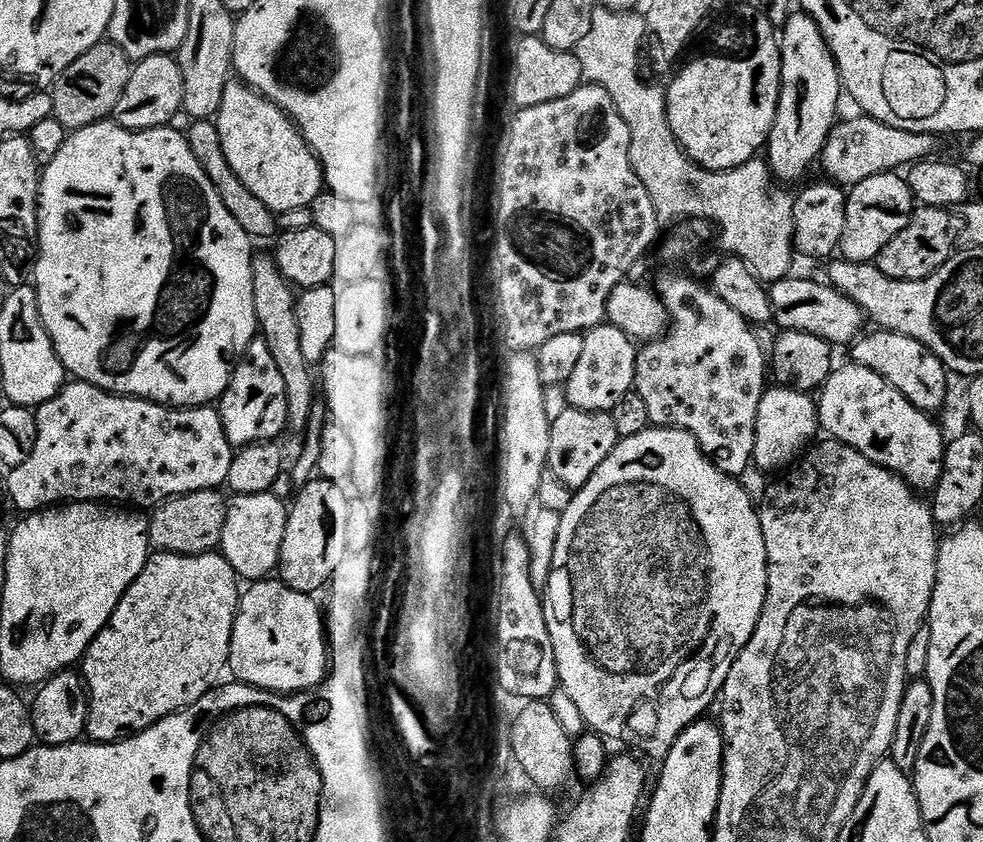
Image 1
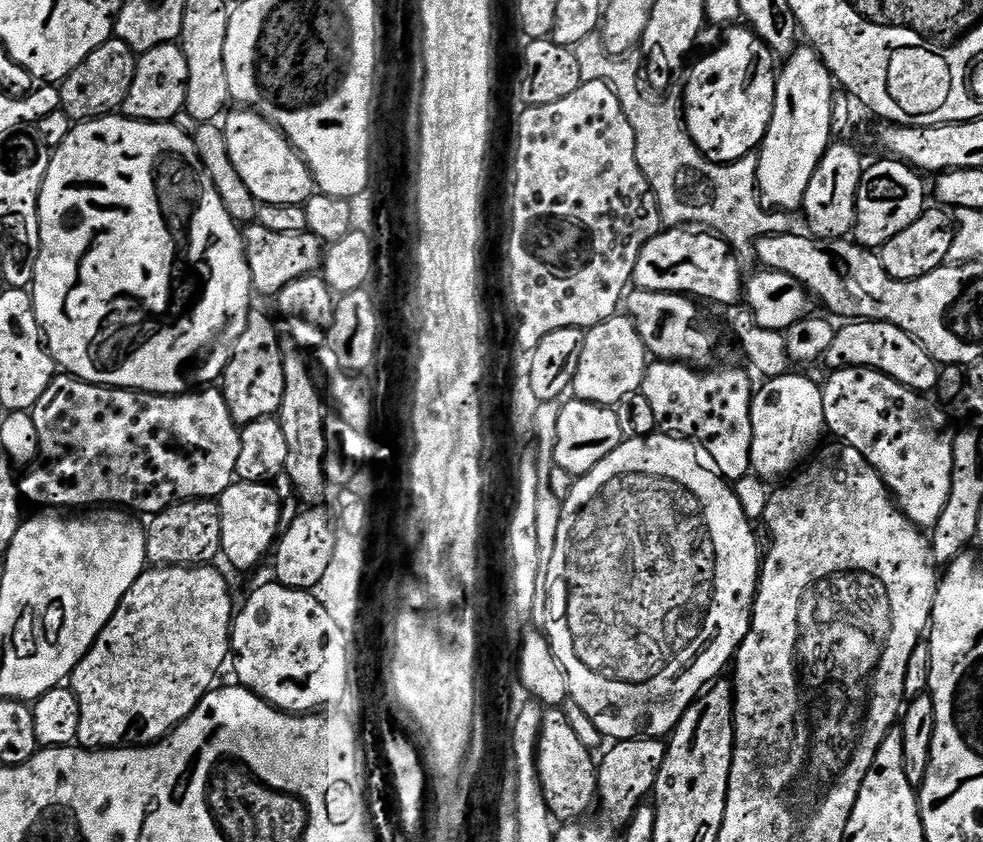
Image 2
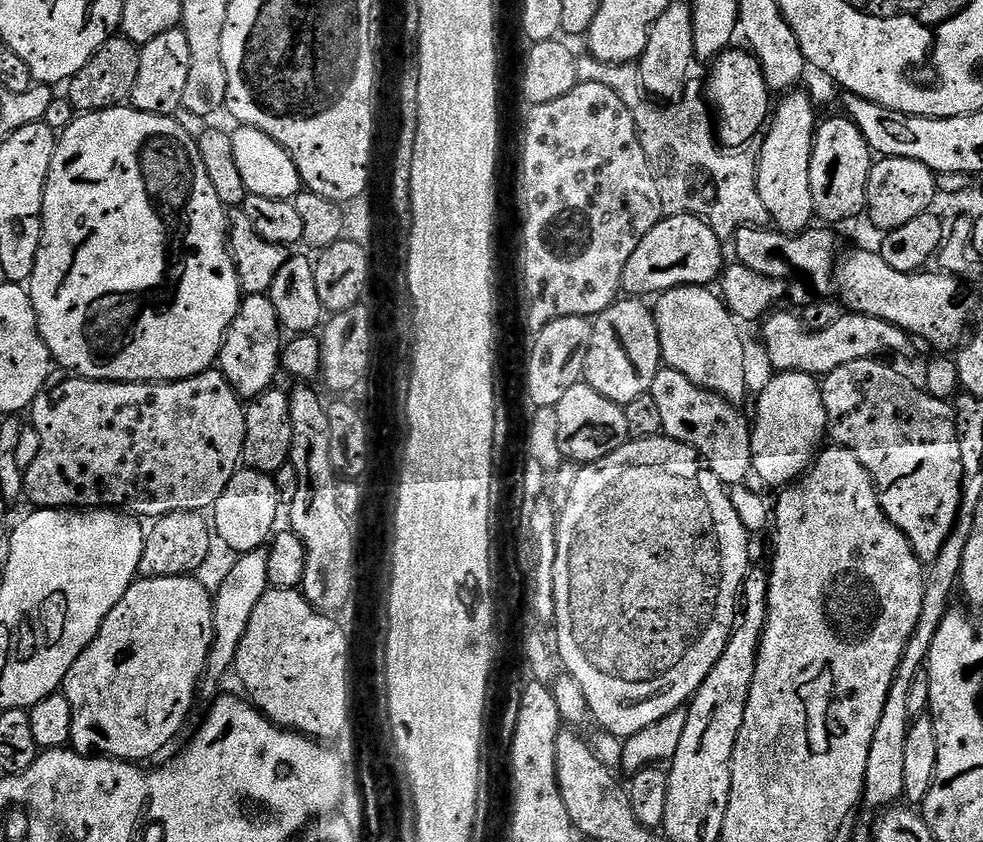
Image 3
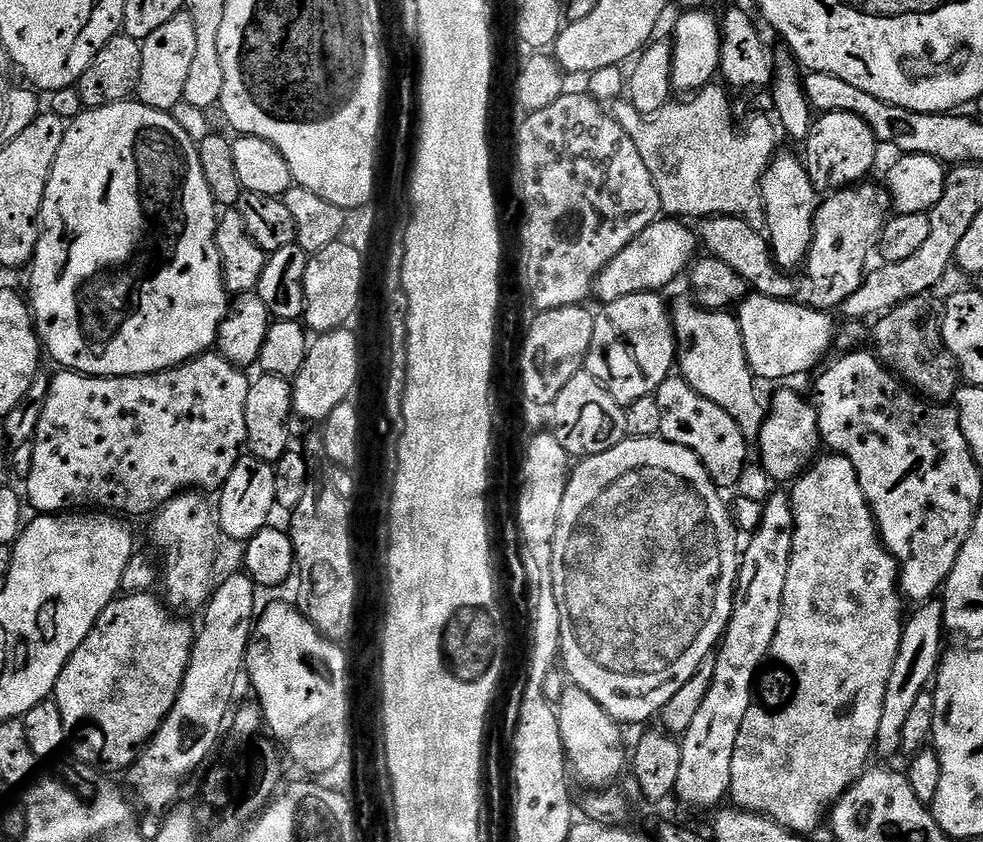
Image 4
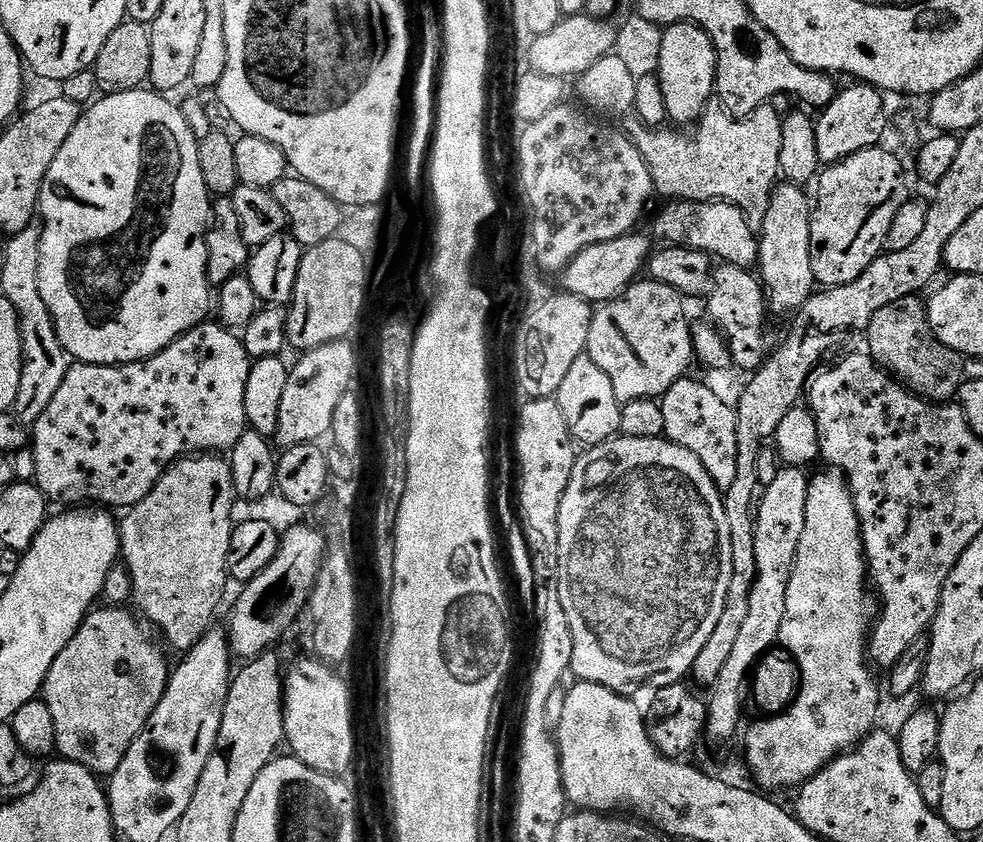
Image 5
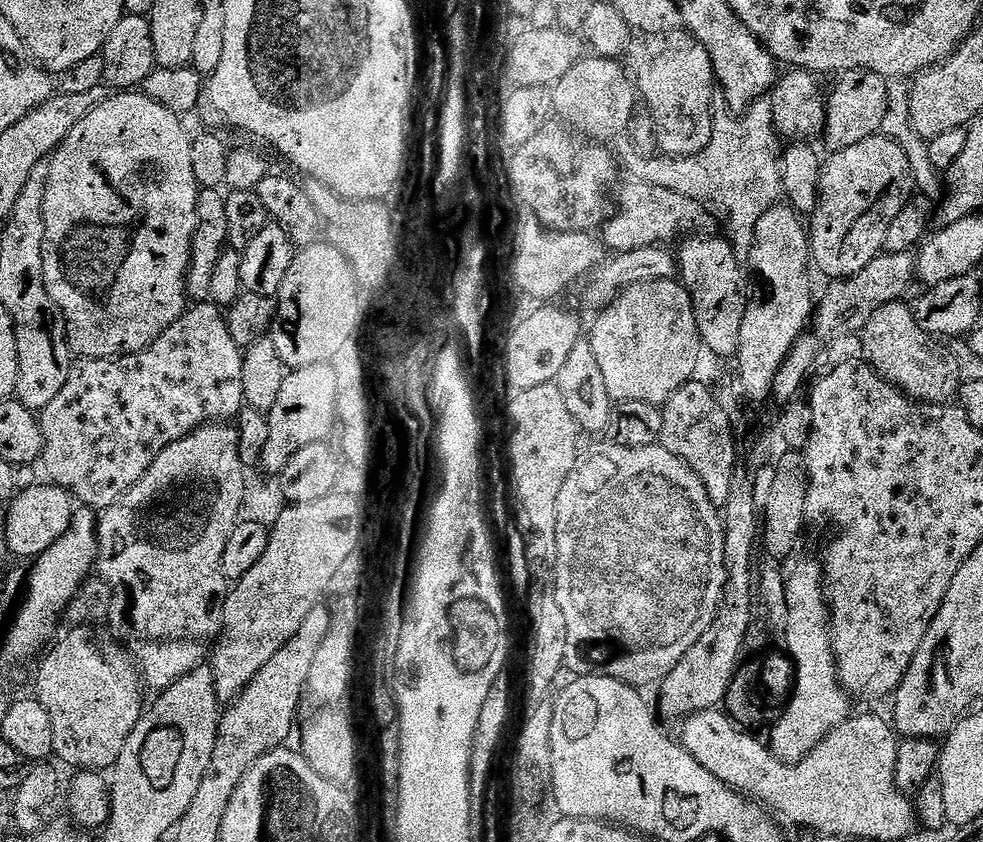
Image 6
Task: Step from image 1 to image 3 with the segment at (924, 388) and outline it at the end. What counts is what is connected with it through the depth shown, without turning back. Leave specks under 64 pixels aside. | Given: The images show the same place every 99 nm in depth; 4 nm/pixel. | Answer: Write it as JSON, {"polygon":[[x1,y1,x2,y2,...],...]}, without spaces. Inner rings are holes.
{"polygon":[[776,310,763,321,764,324,764,352,773,364,776,372,805,372,817,378,823,378,838,370,838,366,846,366,846,362,858,362,879,357,880,352,904,352,908,348,909,333,902,331,898,326,886,322,882,318,863,316,857,312,843,314,833,325,826,326,820,331,812,331,804,324,795,312,780,312]]}

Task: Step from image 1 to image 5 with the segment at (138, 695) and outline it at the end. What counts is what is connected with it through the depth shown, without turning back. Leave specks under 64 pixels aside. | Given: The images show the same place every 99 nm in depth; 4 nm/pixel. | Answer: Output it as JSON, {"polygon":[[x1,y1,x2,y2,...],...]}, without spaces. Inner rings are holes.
{"polygon":[[104,606,89,612,78,634,70,638,66,650,54,658,54,666,50,666,50,674,46,674,42,689,44,704,50,706,50,715,54,718,56,752,63,759,80,764,104,778,111,777,112,772,118,770,122,758,126,758,126,750,130,750,134,738,138,738,146,722,150,722,150,714,154,714,158,702,162,702,170,675,167,658,140,637,136,629,137,617,131,611,124,611,128,610]]}

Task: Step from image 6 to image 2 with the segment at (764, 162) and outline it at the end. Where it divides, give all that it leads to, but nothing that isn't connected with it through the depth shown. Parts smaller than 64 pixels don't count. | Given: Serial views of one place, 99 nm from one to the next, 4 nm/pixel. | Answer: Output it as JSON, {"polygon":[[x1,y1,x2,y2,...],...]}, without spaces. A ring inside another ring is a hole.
{"polygon":[[599,31,582,38,574,49,578,58,578,70,581,81,601,80,606,82,618,94,618,102,622,102,622,110,626,110,626,118,630,118,630,126,634,126,634,146,638,166,642,166,642,174,646,174,646,182,654,190,654,198,658,202,660,222,665,229,682,228,685,226,699,226,704,230,723,236,731,247,738,252,748,249,764,236,780,235,793,229,793,216,784,210,770,211,762,203,762,197,756,187,758,174,759,155,744,156,733,164,715,164,707,160,698,150,698,146,690,138,688,127,684,121,684,106,679,99,676,100,651,100,640,89,641,77,636,77,636,72,627,64,628,60,617,58,607,52,603,35]]}

